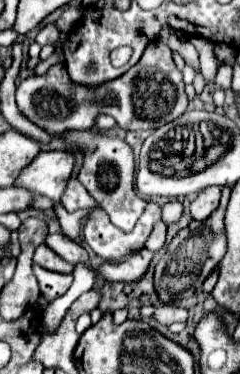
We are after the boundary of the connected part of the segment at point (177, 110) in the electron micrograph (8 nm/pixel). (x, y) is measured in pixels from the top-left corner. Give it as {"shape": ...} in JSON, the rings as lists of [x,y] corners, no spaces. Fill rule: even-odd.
{"shape":[[[157,41],[149,45],[149,49],[145,49],[139,65],[133,65],[115,81],[107,81],[97,87],[85,87],[69,81],[67,67],[63,63],[53,65],[41,77],[31,75],[17,87],[17,107],[31,123],[51,135],[69,129],[91,129],[99,115],[115,117],[117,125],[125,131],[157,129],[185,113],[187,95],[183,87],[185,85],[181,73],[175,67],[167,65],[167,55],[159,55]]]}

